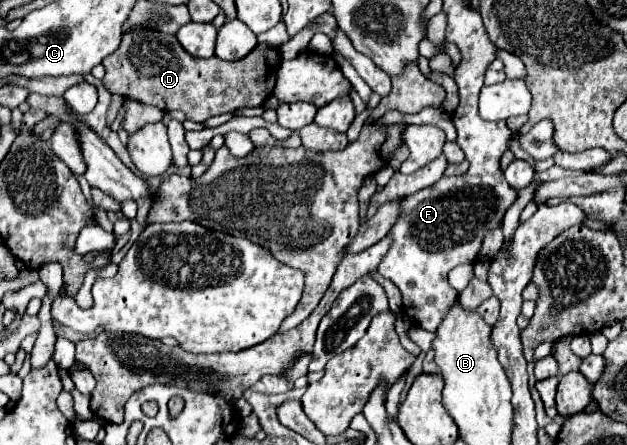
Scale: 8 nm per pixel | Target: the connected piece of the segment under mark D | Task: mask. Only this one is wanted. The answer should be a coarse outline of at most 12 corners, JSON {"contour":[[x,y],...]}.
{"contour":[[123,33],[111,93],[189,121],[263,105],[279,49],[197,59],[175,35]]}

